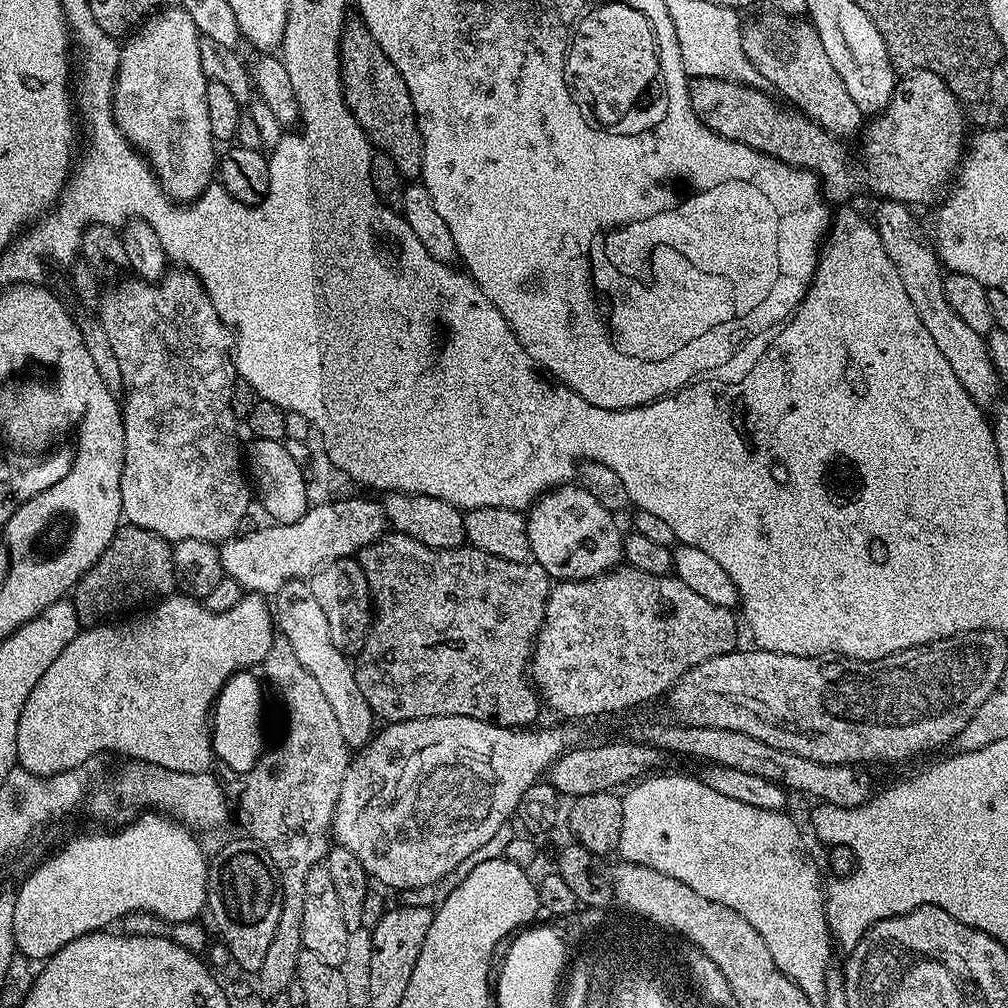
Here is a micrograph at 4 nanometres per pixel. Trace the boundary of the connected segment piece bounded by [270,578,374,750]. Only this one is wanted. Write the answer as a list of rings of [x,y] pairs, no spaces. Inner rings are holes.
[[[304,578],[286,582],[274,594],[270,607],[275,631],[284,636],[286,642],[290,642],[298,662],[306,666],[306,671],[316,679],[318,687],[324,691],[334,715],[338,717],[338,726],[342,726],[342,738],[346,738],[349,749],[363,748],[374,735],[374,713],[362,690],[358,690],[358,678],[353,661],[345,652],[338,650],[338,646],[334,646],[334,641],[330,639],[330,626],[326,622],[326,614],[314,598],[311,583]]]

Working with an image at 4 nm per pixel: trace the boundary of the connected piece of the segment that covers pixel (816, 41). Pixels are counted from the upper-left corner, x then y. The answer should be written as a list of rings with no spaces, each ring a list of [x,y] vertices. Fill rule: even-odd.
[[[771,14],[756,20],[743,29],[744,53],[758,70],[761,79],[773,84],[787,103],[797,112],[809,116],[818,126],[822,126],[837,138],[852,136],[861,131],[862,113],[854,106],[854,98],[846,90],[838,70],[826,58],[822,50],[822,38],[818,38],[816,27],[807,18]]]

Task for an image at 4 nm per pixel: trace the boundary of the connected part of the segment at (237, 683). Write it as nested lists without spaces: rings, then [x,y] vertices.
[[[253,671],[236,672],[224,684],[213,705],[212,747],[220,759],[240,776],[251,772],[264,752],[262,746],[262,688]]]

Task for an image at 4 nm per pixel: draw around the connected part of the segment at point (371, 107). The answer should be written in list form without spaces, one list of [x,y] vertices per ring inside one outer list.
[[[359,18],[349,19],[340,32],[340,81],[344,87],[346,106],[368,136],[368,143],[373,149],[392,157],[405,181],[415,181],[422,170],[424,143],[410,90],[406,90],[402,74],[398,74],[394,62],[386,58],[374,34],[370,34],[364,21]]]

